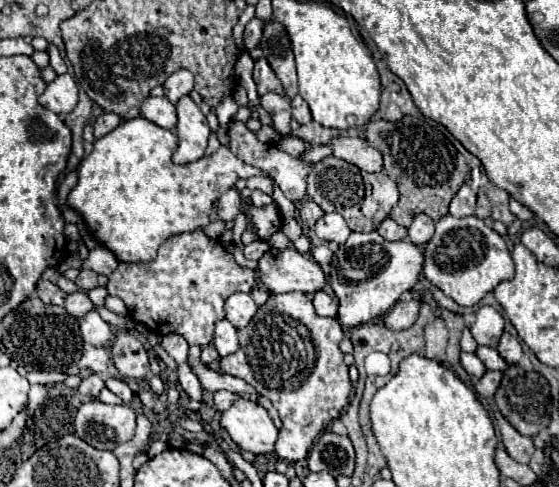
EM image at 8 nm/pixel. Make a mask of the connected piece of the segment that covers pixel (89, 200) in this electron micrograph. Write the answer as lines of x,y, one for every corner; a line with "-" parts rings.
146,117
122,121
114,131
94,141
94,149
78,169
78,185
68,195
68,205
82,215
86,229
110,249
118,261
146,263
172,235
202,229
210,223
210,211
238,177
262,175
244,165
230,149
220,147
210,157
192,165
172,163
178,137
154,125

